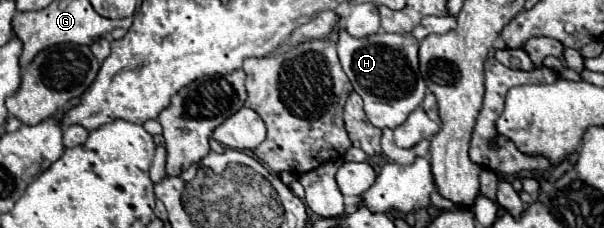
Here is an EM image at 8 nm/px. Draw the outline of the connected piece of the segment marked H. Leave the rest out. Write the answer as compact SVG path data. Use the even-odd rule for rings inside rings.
M340 31L338 57L354 91L364 99L364 111L374 127L396 129L422 103L426 83L418 71L418 39L414 35L376 33L356 39Z

